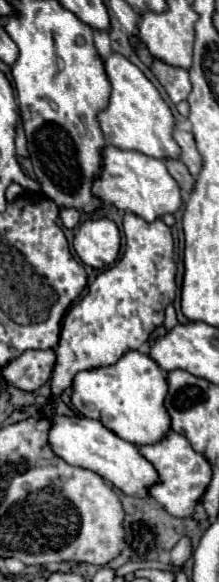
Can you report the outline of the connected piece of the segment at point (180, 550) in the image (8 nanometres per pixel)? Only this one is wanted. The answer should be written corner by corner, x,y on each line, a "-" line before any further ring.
183,536
183,538
175,544
175,548
171,550
171,562
177,564
177,566
183,566
185,560
191,556
191,552
193,552
193,548
191,548
191,538
189,538
189,536

